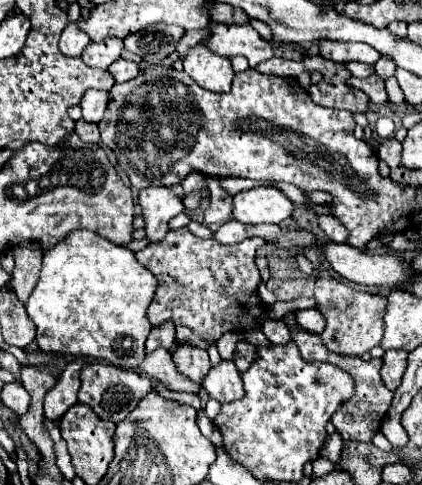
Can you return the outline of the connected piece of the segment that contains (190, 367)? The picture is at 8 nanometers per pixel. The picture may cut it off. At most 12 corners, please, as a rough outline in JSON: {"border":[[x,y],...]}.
{"border":[[189,344],[173,352],[177,370],[191,382],[203,382],[211,368],[205,350]]}

